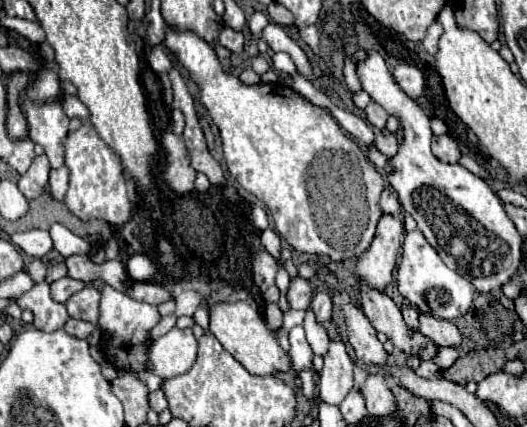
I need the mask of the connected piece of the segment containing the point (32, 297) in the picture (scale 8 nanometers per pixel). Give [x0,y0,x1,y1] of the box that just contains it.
[17,286,69,332]

